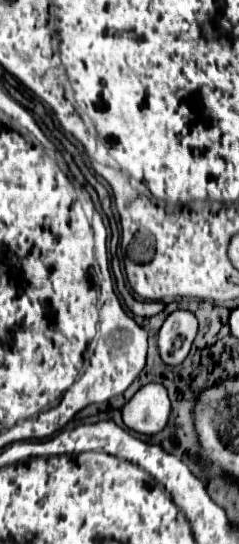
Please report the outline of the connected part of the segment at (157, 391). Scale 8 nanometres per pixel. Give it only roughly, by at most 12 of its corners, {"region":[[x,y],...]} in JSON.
{"region":[[144,385],[124,407],[124,425],[154,435],[170,417],[164,385]]}

